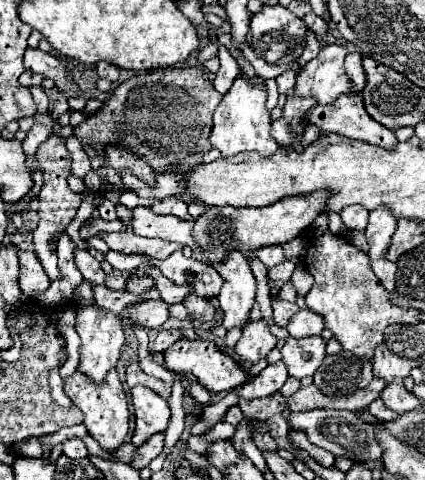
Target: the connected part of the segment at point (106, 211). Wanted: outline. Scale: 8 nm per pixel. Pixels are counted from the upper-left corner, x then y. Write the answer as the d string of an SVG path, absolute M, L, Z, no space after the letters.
M105 199L102 204L98 207L99 215L105 220L117 219L116 205L112 201Z

